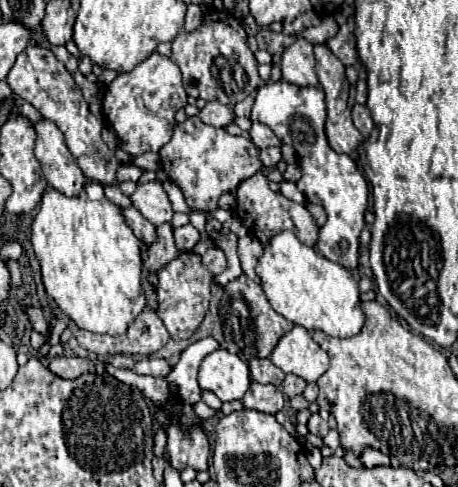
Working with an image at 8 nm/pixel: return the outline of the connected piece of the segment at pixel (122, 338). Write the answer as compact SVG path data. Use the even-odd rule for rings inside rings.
M144 309L124 335L96 335L82 329L74 329L78 343L96 355L150 355L166 345L170 339L162 319L154 309Z

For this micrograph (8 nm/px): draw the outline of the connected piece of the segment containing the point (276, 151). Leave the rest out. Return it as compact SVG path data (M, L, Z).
M268 147L260 151L260 161L264 167L276 167L276 163L282 159L280 147Z

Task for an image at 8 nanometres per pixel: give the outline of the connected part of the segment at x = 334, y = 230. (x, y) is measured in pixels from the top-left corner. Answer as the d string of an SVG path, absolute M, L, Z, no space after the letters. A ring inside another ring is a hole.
M286 81L264 83L258 87L250 119L268 125L282 143L290 143L294 147L302 171L296 185L310 203L318 203L326 211L327 221L320 229L316 251L346 269L356 269L360 259L360 231L364 227L364 211L368 207L368 183L348 155L336 153L328 145L324 133L324 91L320 87L298 87Z

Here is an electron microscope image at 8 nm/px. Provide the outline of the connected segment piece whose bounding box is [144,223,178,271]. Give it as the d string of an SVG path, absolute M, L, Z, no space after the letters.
M164 223L156 229L156 241L148 247L150 255L146 259L146 267L148 271L158 271L160 267L164 267L168 261L178 257L178 249L174 247L174 239L172 239L172 227L170 223Z

